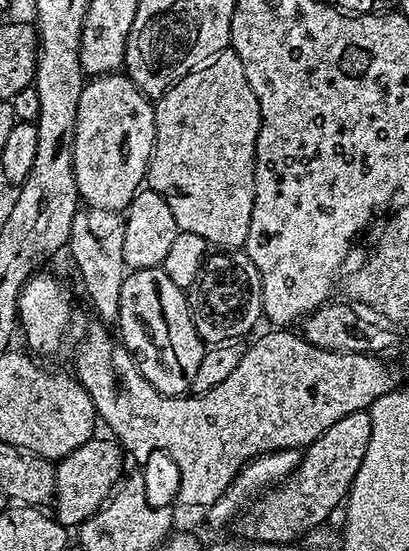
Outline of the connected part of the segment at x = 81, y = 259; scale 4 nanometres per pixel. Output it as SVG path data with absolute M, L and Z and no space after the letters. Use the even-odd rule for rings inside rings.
M78 210L71 224L71 238L68 251L80 274L84 290L92 302L97 319L105 327L115 327L121 320L121 286L126 275L126 265L122 258L123 231L125 220L121 213L99 210Z

